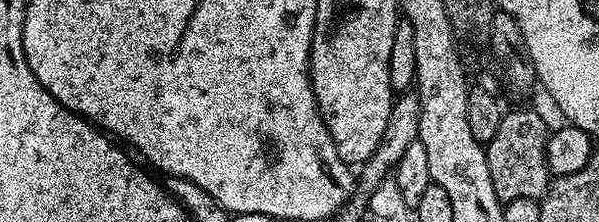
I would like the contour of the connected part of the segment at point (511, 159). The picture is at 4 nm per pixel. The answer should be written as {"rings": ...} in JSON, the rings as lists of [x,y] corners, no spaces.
{"rings":[[[522,108],[519,112],[507,111],[502,117],[496,136],[485,145],[488,158],[488,174],[492,174],[492,190],[500,201],[516,198],[532,198],[541,201],[552,177],[546,161],[546,139],[551,129],[546,128],[546,120],[538,112]]]}

